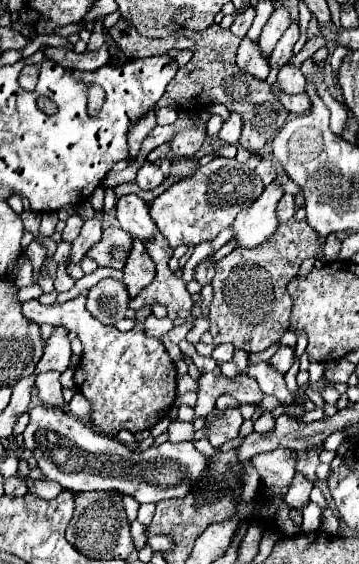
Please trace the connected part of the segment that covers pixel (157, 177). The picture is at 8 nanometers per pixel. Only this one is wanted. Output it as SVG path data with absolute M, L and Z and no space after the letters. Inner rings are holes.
M143 164L143 168L137 172L137 184L139 188L145 188L145 190L153 190L157 188L161 182L165 180L163 172L159 170L157 164Z

